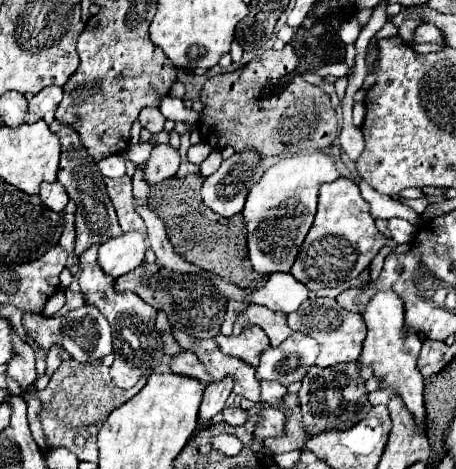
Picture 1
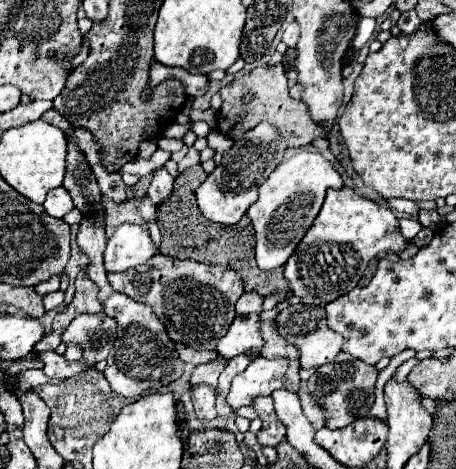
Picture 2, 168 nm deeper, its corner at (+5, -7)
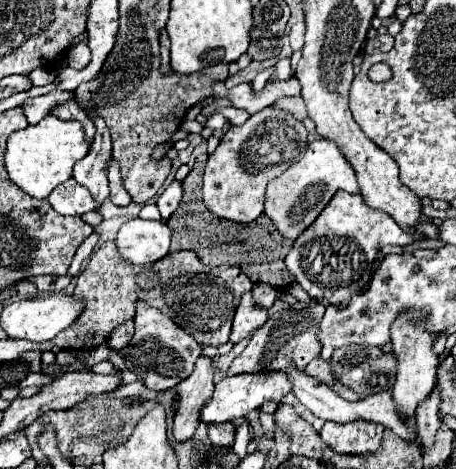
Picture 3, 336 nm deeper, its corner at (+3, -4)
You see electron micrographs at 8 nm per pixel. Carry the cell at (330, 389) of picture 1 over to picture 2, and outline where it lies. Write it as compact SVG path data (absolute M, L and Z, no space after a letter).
M341 352L331 364L321 366L309 380L309 394L317 406L325 410L325 426L327 428L345 428L357 418L365 418L375 400L373 388L377 380L377 370L347 352Z

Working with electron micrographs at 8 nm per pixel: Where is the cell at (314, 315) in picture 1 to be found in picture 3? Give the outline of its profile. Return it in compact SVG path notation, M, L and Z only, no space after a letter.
M295 303L289 309L277 311L269 317L269 321L259 327L249 341L247 349L231 363L229 375L239 375L239 373L267 373L267 371L283 371L287 373L289 363L295 363L299 371L305 369L305 365L321 353L321 343L317 339L317 329L319 321L323 319L325 307L319 303Z

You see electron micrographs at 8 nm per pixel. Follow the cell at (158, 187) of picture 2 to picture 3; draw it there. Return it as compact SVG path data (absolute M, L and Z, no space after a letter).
M173 181L157 199L157 207L161 213L161 221L167 221L179 207L181 203L181 183Z

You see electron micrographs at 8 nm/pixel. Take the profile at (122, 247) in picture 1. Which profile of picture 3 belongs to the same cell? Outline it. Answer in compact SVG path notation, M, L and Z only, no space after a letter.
M131 219L117 235L119 253L131 263L155 263L169 253L171 231L163 221Z

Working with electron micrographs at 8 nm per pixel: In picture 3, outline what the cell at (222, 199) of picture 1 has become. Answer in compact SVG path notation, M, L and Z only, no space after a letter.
M275 105L253 113L243 125L233 125L207 159L203 177L203 201L207 209L221 219L237 223L255 221L263 213L267 183L303 157L307 139L305 125Z

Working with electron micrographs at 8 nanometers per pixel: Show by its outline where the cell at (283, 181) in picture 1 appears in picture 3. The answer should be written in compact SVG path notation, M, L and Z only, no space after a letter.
M315 139L309 143L307 153L297 163L293 163L287 171L283 171L267 185L265 215L273 219L283 237L297 239L317 219L317 215L325 209L327 201L339 189L347 193L359 193L353 167L349 165L347 157L341 155L341 149L333 141Z

